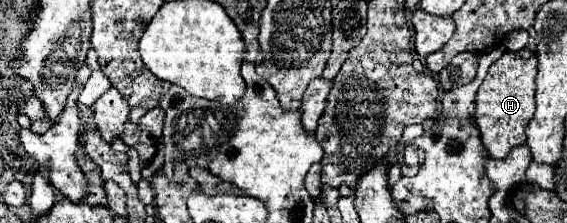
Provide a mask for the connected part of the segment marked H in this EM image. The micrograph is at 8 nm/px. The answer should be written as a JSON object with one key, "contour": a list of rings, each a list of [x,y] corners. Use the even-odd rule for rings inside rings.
{"contour":[[[521,49],[521,51],[505,51],[501,59],[497,59],[491,67],[489,73],[485,77],[485,81],[481,83],[479,91],[477,91],[477,127],[481,131],[481,141],[487,149],[487,153],[493,159],[503,159],[505,155],[509,155],[509,151],[517,145],[525,143],[525,127],[527,123],[533,119],[535,113],[535,75],[537,75],[537,57],[533,51],[529,49]]]}

